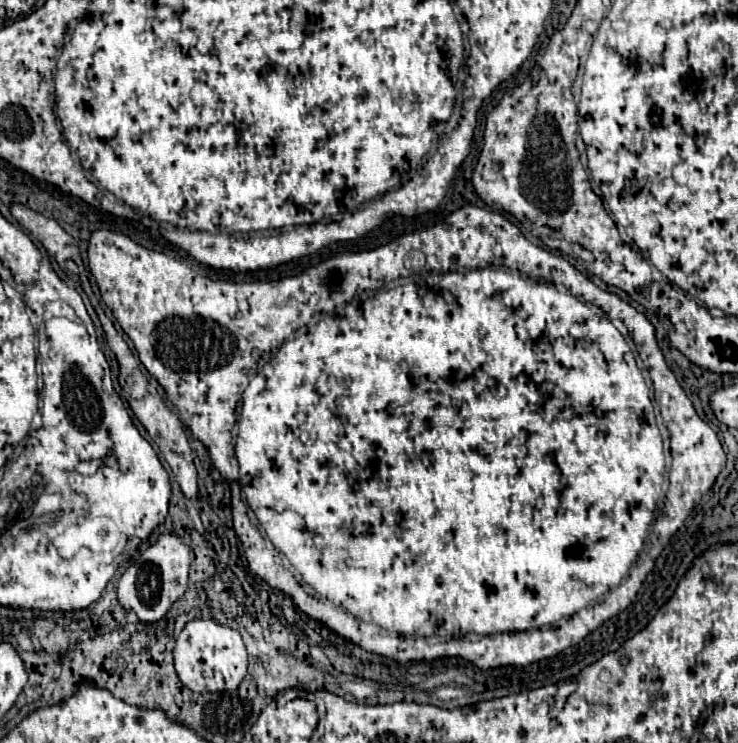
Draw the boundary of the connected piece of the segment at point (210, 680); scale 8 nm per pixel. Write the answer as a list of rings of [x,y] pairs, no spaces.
[[[194,619],[186,623],[174,647],[174,665],[180,681],[194,693],[234,691],[246,675],[246,647],[238,631],[212,619]]]

